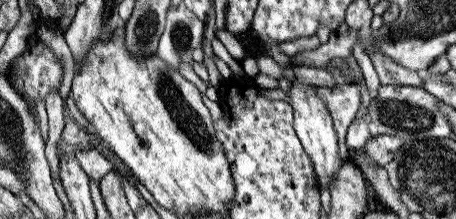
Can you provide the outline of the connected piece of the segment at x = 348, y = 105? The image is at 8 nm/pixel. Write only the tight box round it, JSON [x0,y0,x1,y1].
[317,85,361,169]

